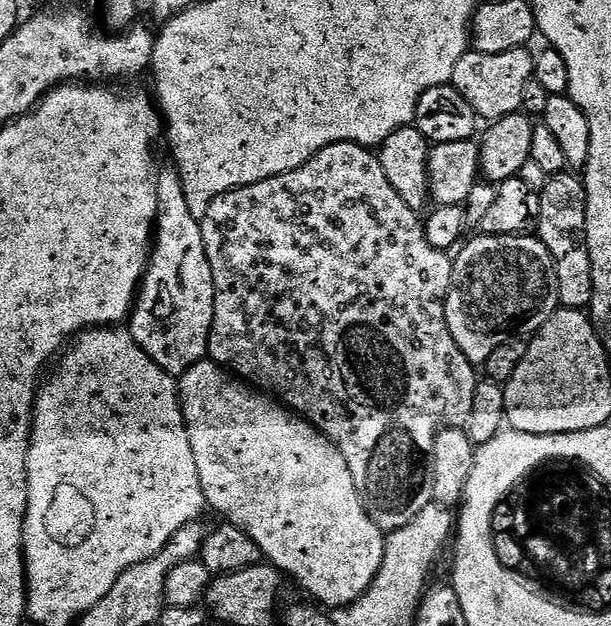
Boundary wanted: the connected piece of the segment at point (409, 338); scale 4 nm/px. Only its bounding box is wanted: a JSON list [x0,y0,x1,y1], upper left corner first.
[201,143,480,530]

